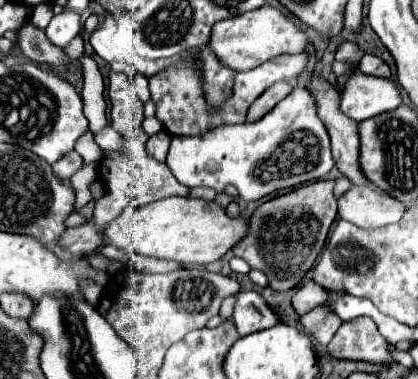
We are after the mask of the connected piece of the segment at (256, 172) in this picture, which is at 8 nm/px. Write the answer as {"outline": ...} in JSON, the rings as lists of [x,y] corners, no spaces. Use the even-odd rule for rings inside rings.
{"outline":[[[294,87],[286,99],[250,127],[244,127],[244,123],[222,125],[200,137],[174,137],[166,165],[182,185],[212,187],[220,193],[230,183],[242,199],[256,201],[278,189],[324,177],[334,167],[334,161],[328,131],[316,113],[314,95],[306,87]],[[294,135],[298,135],[298,171],[288,169],[288,153],[284,153],[288,151],[284,143],[290,143]]]}

